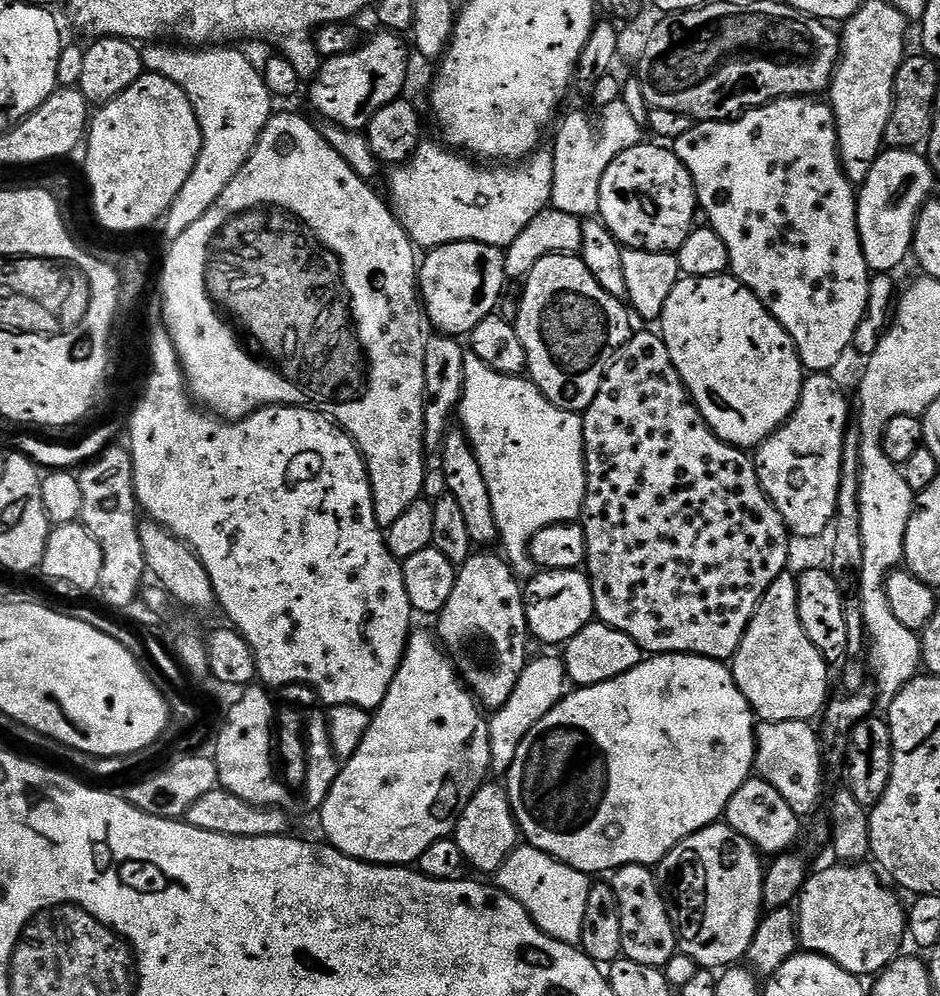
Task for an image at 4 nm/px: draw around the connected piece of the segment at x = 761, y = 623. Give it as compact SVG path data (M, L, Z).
M785 570L770 582L770 590L760 599L754 618L738 646L730 667L738 690L748 700L753 713L761 721L815 721L823 713L829 699L829 661L810 642L798 614L797 577Z

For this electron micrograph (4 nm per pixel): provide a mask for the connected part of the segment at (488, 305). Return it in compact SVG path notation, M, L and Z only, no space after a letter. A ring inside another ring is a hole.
M446 244L438 245L423 257L418 268L418 292L422 297L422 311L427 323L437 333L453 338L467 337L482 322L482 318L493 315L500 304L506 277L504 274L504 252L489 244Z

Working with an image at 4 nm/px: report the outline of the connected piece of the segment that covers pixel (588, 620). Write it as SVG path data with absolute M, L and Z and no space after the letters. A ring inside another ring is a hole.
M562 570L561 572L537 571L523 585L524 609L528 619L528 631L544 644L567 644L578 630L593 623L596 615L594 590L584 570ZM529 583L529 584L528 584Z

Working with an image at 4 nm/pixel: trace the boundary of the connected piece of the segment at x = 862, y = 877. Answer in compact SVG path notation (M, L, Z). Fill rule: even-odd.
M836 862L833 868L813 871L798 897L800 948L830 958L842 970L861 978L875 977L901 955L900 939L906 936L906 908L900 900L863 863Z

